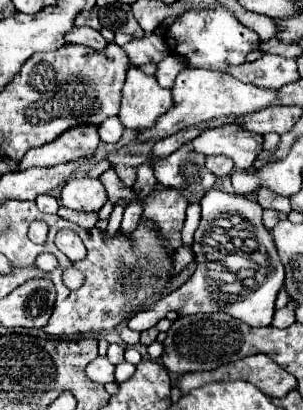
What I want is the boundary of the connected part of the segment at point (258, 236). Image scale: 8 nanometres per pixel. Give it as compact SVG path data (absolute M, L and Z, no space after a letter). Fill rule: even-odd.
M215 189L207 191L203 195L201 225L195 231L195 243L193 243L193 253L197 261L195 273L177 291L155 301L149 309L133 315L127 327L141 333L155 327L161 319L165 319L169 311L175 311L179 315L195 315L195 313L215 313L221 309L251 327L271 325L275 313L275 299L283 287L285 271L277 255L273 237L263 227L261 213L263 213L261 205L247 199L245 195L235 195L235 193ZM229 215L233 217L239 215L243 219L233 219ZM213 225L215 225L215 233L213 233ZM199 231L201 233L211 231L211 233L199 235ZM227 253L237 253L237 275L225 267L229 261Z

